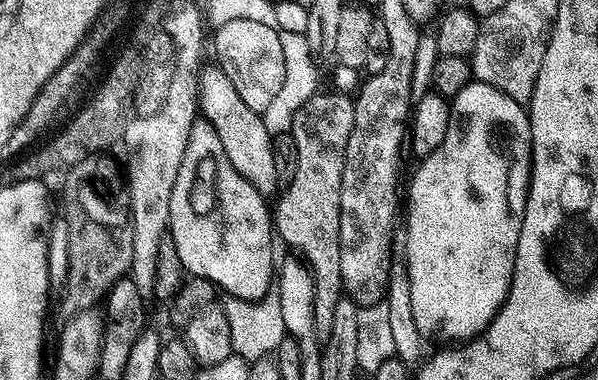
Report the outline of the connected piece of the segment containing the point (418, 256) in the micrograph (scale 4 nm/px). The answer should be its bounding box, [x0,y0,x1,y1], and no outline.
[405,81,531,345]

